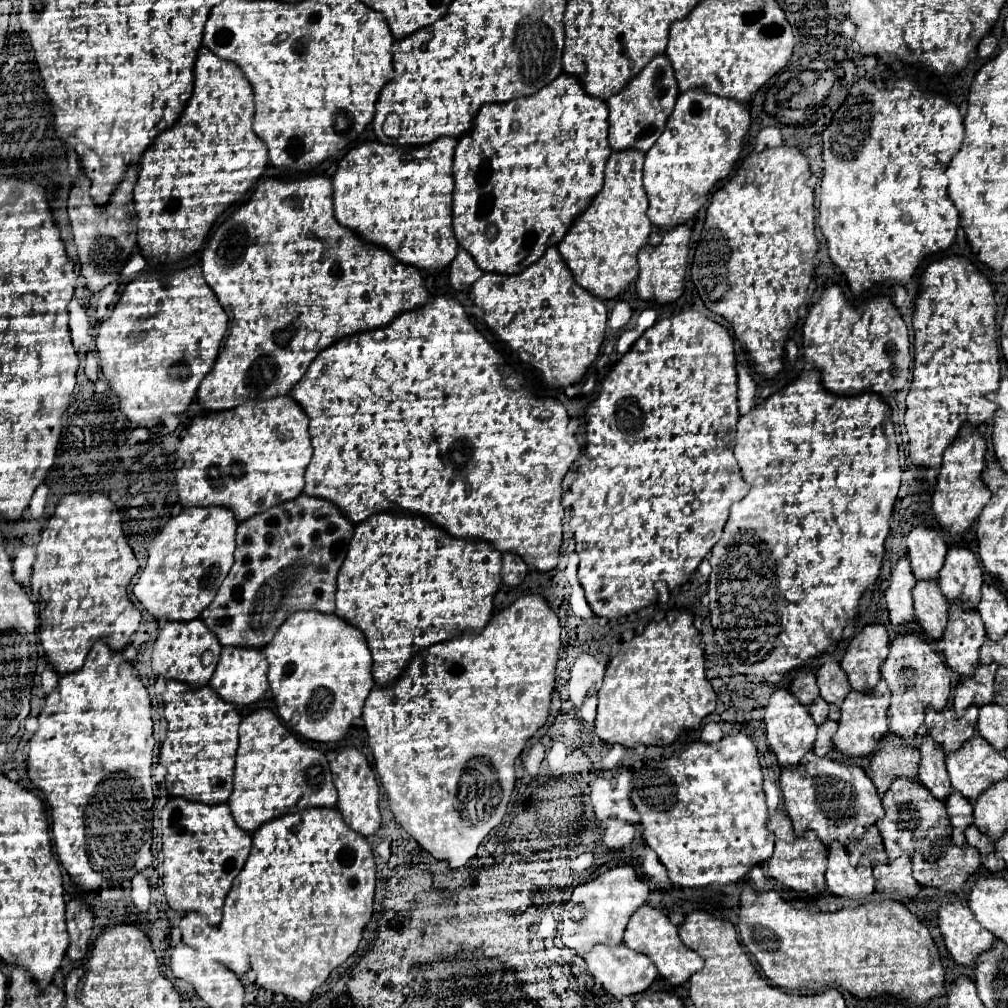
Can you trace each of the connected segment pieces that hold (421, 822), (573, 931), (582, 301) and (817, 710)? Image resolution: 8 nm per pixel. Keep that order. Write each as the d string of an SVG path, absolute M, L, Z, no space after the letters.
M524 595L506 611L494 615L480 635L462 635L428 647L412 659L396 683L390 687L376 685L366 699L362 719L368 733L368 745L396 823L424 851L438 861L448 861L452 869L464 867L478 853L484 837L498 825L486 823L474 827L468 819L462 819L456 809L460 777L470 759L488 757L498 773L502 791L506 795L512 793L516 781L514 763L528 739L548 721L556 677L554 671L562 645L560 631L560 621L548 603L540 595Z
M630 865L614 867L590 883L584 883L572 891L570 901L562 907L562 943L572 949L576 955L584 957L594 945L618 945L622 943L622 935L628 919L634 911L648 901L648 887L640 881Z
M556 247L518 275L484 273L472 287L474 303L484 311L486 325L542 375L542 383L564 389L580 383L600 353L608 309L606 303L578 287Z
M818 699L818 703L810 705L808 709L810 709L812 719L814 719L818 725L822 725L822 721L828 719L828 703L822 703L822 699Z

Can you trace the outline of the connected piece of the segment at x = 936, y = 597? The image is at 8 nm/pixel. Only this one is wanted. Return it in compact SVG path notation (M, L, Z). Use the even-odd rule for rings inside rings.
M918 581L914 591L916 619L930 641L940 641L948 621L948 603L936 581Z

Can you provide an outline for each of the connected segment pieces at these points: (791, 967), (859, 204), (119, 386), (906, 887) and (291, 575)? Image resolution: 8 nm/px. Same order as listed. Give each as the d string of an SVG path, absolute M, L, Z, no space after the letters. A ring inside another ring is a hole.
M744 883L740 897L738 931L746 949L754 955L756 963L772 985L782 989L826 989L830 985L852 993L858 999L890 995L914 1005L924 1005L932 999L946 995L944 965L928 929L896 901L878 901L838 913L808 913L800 911L794 903L780 897L778 891L756 893L750 883Z
M860 79L852 85L848 99L842 103L842 107L834 113L832 123L826 127L826 131L822 133L822 141L824 141L824 175L822 175L822 183L820 183L820 205L818 205L818 227L822 229L826 243L828 243L828 255L832 259L832 263L844 273L852 293L856 297L866 295L868 289L872 289L872 285L882 285L882 283L890 283L890 287L894 285L908 285L916 273L916 269L920 267L920 263L940 251L946 251L956 237L956 229L960 223L960 215L954 207L954 203L950 203L950 197L946 195L946 167L952 159L952 155L956 155L956 151L962 147L962 139L964 139L964 121L962 115L958 111L958 107L946 99L944 95L936 95L936 93L916 93L918 87L912 79L898 79L892 91L886 89L878 89L872 81L868 79Z
M198 265L186 267L178 273L166 277L140 277L126 285L112 317L100 325L96 337L96 351L100 355L100 371L108 379L112 391L120 399L120 411L128 417L132 427L146 427L150 431L160 431L164 415L180 415L188 409L196 397L200 381L210 373L220 341L228 329L228 317L222 311L216 295L210 291L202 279L202 269Z
M906 855L890 861L888 865L876 865L874 879L878 893L890 893L904 903L918 899L920 885L912 877L912 861Z
M300 495L290 503L280 503L270 511L254 515L254 519L238 525L234 565L224 579L214 603L206 607L200 619L224 647L264 649L272 641L276 629L294 611L318 611L326 615L334 613L336 575L344 563L352 535L354 525L342 513L338 513L330 501L308 495Z

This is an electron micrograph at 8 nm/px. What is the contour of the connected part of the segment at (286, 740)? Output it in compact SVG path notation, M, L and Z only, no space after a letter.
M270 709L250 713L240 723L240 745L236 753L234 791L228 807L242 831L254 833L264 823L286 813L306 811L310 807L334 807L336 791L322 751L300 741L290 733L280 717Z

